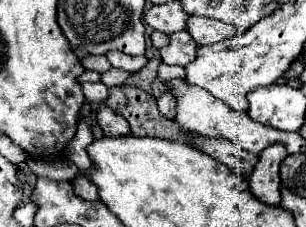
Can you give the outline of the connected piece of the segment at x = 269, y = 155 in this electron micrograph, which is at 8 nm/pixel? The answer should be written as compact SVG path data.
M276 143L270 145L268 149L264 149L260 153L260 161L254 169L254 173L250 175L250 191L252 195L256 195L256 199L260 199L262 203L268 205L280 205L280 173L278 167L282 163L282 159L286 157L286 149Z

